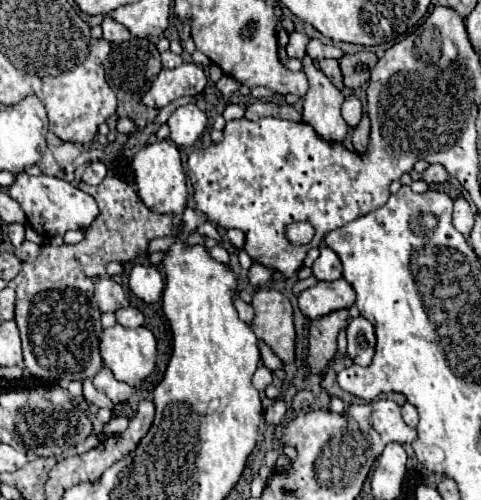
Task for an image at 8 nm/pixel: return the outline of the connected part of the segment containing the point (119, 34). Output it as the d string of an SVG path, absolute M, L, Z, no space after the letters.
M105 16L101 28L103 28L103 38L109 42L125 42L131 38L131 32L123 24L115 22L111 16Z

